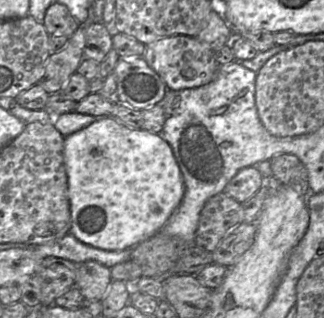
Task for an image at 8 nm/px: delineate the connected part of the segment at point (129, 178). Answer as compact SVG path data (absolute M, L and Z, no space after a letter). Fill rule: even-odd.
M113 117L99 118L65 137L64 161L71 208L70 233L95 248L109 251L134 248L159 232L184 196L183 176L171 146L160 135L128 128Z

